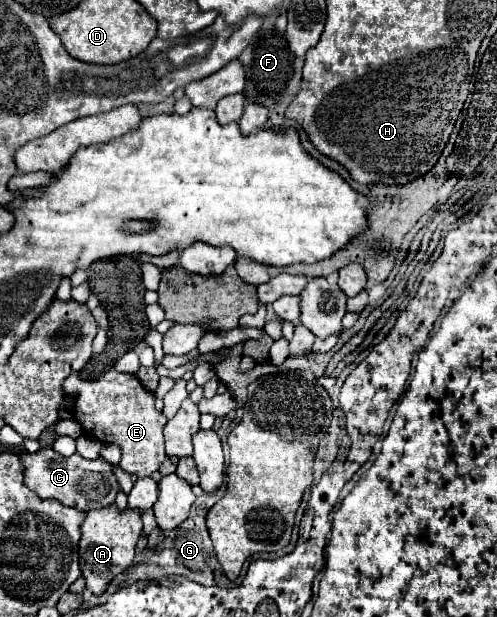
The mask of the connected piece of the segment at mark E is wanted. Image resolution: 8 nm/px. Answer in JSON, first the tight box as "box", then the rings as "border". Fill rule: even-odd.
{"box":[64,369,166,477],"border":[[[116,369],[106,371],[100,379],[88,381],[78,373],[64,381],[66,395],[74,397],[74,417],[80,421],[84,433],[104,443],[116,443],[122,449],[120,467],[136,477],[148,477],[166,459],[162,429],[166,425],[164,413],[156,411],[156,395],[146,391],[136,375],[118,373]]]}

